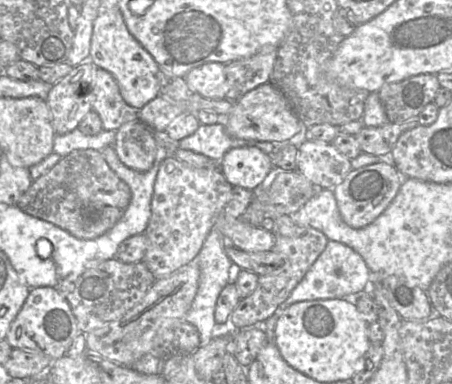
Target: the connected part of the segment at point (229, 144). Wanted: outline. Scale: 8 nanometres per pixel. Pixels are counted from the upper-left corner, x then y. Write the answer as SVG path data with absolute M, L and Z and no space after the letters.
M200 123L198 129L192 135L178 141L179 148L204 154L215 163L219 163L230 149L246 146L256 146L271 157L275 156L279 150L273 142L233 137L227 132L223 123L211 125Z

